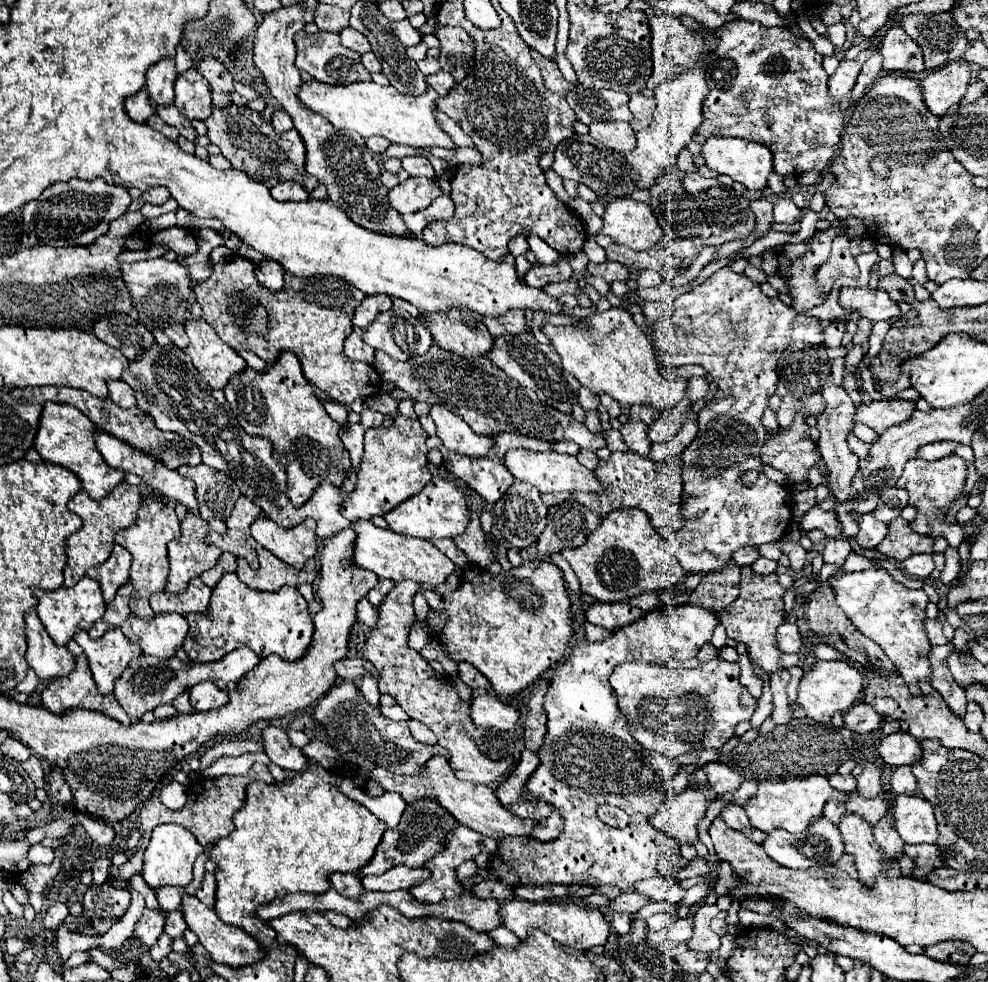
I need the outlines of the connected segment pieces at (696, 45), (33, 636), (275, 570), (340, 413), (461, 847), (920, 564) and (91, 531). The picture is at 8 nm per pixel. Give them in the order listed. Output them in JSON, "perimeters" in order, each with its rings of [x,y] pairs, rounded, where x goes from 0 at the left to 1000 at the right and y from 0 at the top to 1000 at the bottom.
{"perimeters":[[[[656,14],[658,26],[658,47],[660,47],[660,77],[654,84],[656,92],[662,92],[666,86],[680,81],[686,73],[702,65],[709,57],[709,39],[702,37],[700,31],[692,29],[684,16],[678,14]]],[[[36,621],[26,623],[26,654],[28,678],[40,692],[63,690],[75,682],[75,668],[69,664],[69,660],[61,660],[55,656],[55,652],[51,652],[45,635],[40,635]]],[[[261,558],[261,570],[263,570],[263,578],[257,585],[255,585],[255,578],[251,578],[251,572],[247,568],[241,568],[241,580],[239,580],[241,589],[251,599],[257,599],[257,601],[279,603],[285,597],[302,599],[304,595],[316,595],[320,589],[318,572],[312,572],[306,580],[300,580],[267,558]]],[[[328,409],[328,415],[330,415],[330,420],[332,420],[344,434],[350,432],[350,428],[352,428],[352,418],[350,418],[346,411],[342,411],[342,409]]],[[[464,841],[460,843],[460,847],[453,851],[451,855],[451,864],[435,874],[429,880],[429,884],[435,886],[435,894],[423,902],[417,902],[413,908],[417,908],[417,914],[419,916],[425,916],[425,919],[445,919],[445,916],[455,916],[457,912],[466,912],[466,908],[470,908],[470,904],[466,904],[466,896],[462,892],[462,884],[470,878],[470,876],[478,876],[482,870],[486,868],[502,868],[504,864],[504,855],[500,853],[494,853],[494,851],[488,851],[486,847],[480,847],[480,845],[474,845],[474,841]]],[[[927,564],[921,566],[917,572],[913,572],[913,580],[921,587],[929,587],[929,589],[939,589],[941,582],[945,580],[945,572],[941,564]]],[[[130,491],[119,493],[107,507],[103,509],[93,509],[85,499],[81,499],[71,511],[69,517],[73,521],[77,521],[83,527],[83,540],[79,540],[77,544],[73,544],[67,552],[67,564],[69,564],[69,572],[67,572],[67,580],[65,580],[65,597],[73,599],[85,585],[89,578],[99,576],[101,572],[107,572],[113,558],[115,558],[115,544],[123,538],[130,538],[138,532],[140,519],[144,513],[144,503],[140,495],[132,495]]]]}

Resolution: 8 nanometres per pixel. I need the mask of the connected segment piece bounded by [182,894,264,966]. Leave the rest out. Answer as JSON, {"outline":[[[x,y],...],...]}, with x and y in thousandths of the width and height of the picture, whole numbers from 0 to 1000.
{"outline":[[[184,910],[184,929],[186,929],[186,937],[188,937],[190,945],[200,953],[202,961],[213,969],[217,980],[231,982],[231,984],[249,984],[249,982],[257,982],[267,976],[267,965],[263,965],[263,961],[255,953],[251,953],[247,947],[243,947],[239,943],[231,943],[231,941],[223,939],[219,929],[215,925],[211,925],[209,921],[202,921],[202,916],[198,916],[198,912]]]}

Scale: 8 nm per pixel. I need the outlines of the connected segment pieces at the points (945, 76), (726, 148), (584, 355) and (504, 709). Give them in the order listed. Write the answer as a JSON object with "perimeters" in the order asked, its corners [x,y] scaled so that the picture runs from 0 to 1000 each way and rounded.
{"perimeters":[[[[968,61],[951,71],[941,73],[933,81],[935,104],[939,112],[947,118],[960,114],[960,110],[970,106],[970,102],[978,96],[982,79],[984,79],[984,65],[980,61]]],[[[717,141],[711,149],[711,159],[717,171],[725,173],[727,177],[737,177],[757,193],[773,193],[777,187],[777,179],[783,175],[781,155],[777,155],[777,151],[773,151],[771,147],[749,141]]],[[[617,314],[613,318],[603,318],[601,322],[593,324],[593,330],[595,336],[583,336],[579,332],[549,332],[549,338],[557,344],[559,352],[567,360],[571,377],[577,379],[591,395],[603,403],[615,401],[628,413],[658,413],[668,424],[694,403],[696,387],[674,387],[668,381],[662,352],[642,330],[636,316]]],[[[488,707],[476,715],[476,731],[486,741],[518,743],[524,735],[524,729],[526,725],[508,715],[502,707]]]]}

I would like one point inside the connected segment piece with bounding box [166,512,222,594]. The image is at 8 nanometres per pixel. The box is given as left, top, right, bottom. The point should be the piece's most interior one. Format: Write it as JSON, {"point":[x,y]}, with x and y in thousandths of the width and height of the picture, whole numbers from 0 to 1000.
{"point":[191,565]}

